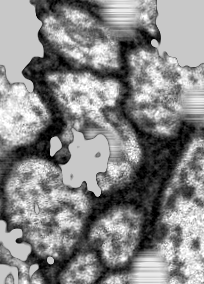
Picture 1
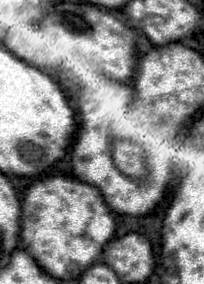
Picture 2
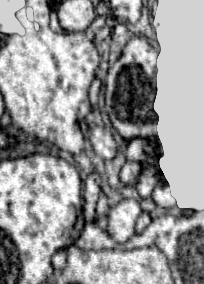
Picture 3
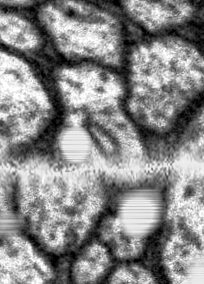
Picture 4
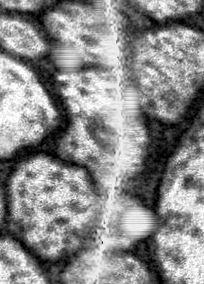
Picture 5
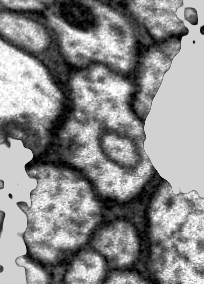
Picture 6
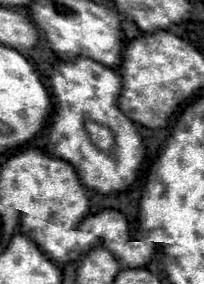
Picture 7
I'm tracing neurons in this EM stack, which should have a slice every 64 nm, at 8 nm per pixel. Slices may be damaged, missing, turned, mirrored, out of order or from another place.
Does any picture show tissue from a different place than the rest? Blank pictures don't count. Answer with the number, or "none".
3

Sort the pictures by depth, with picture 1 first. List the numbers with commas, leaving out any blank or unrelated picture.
1, 5, 4, 7, 2, 6

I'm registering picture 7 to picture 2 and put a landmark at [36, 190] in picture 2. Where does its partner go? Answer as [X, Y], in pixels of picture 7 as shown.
[11, 169]

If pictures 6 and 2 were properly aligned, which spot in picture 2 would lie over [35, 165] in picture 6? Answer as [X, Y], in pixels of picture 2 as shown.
[47, 182]

